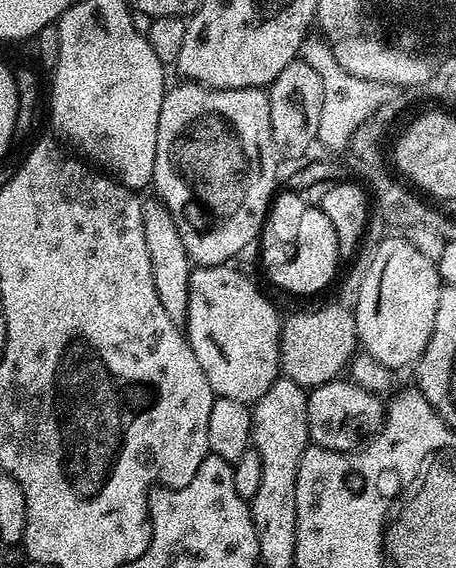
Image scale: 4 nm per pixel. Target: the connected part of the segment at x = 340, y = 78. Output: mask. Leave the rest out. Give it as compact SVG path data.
M316 33L307 34L307 37L301 41L297 58L308 63L321 78L323 103L317 142L332 151L342 150L343 152L349 146L356 129L364 121L368 120L382 105L398 103L401 100L401 93L404 93L403 88L396 84L360 79L351 72L345 71L335 57L333 46Z

